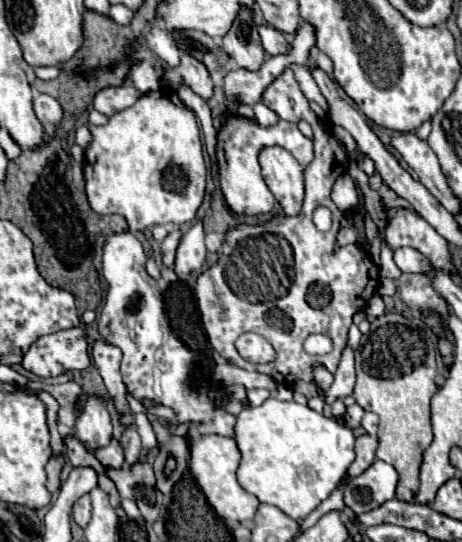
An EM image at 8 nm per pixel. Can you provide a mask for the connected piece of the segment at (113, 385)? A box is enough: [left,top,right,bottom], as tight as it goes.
[93,339,133,423]

